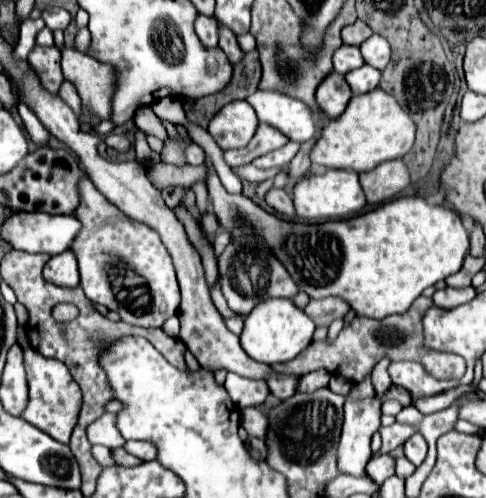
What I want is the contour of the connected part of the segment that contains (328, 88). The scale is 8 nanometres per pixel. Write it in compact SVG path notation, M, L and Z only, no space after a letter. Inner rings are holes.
M332 71L316 89L316 101L320 109L324 109L332 119L340 117L352 99L352 91L344 79L344 75Z

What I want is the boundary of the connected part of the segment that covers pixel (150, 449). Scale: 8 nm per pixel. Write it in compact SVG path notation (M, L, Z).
M128 441L128 443L124 445L124 449L126 449L130 455L134 455L134 457L138 457L138 459L142 459L142 461L152 461L152 459L156 459L156 445L150 443L150 441Z

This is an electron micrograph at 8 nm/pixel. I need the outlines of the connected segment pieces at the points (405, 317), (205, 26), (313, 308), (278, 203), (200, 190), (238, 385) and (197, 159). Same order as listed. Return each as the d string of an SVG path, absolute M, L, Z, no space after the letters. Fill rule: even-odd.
M420 295L412 307L402 313L402 315L390 315L384 319L370 319L370 317L354 317L350 323L344 325L344 329L338 333L336 339L322 339L322 341L312 341L312 345L308 345L308 349L304 349L304 353L300 353L300 357L286 361L286 363L276 363L272 365L274 371L284 371L284 373L292 373L292 375L306 375L310 371L318 371L318 369L326 369L328 373L336 373L342 375L352 381L358 383L358 379L362 381L372 369L374 365L382 359L382 357L390 357L392 361L398 359L420 359L424 361L424 367L440 379L456 379L464 375L464 359L456 357L452 353L432 353L432 351L424 351L420 347L422 343L422 317L426 313L426 309L432 307L432 299Z
M198 15L194 21L194 31L198 35L198 39L206 45L206 47L216 47L218 45L218 25L214 17L206 17L206 15Z
M324 297L324 299L310 299L310 303L304 307L308 317L316 325L330 325L332 319L344 317L348 313L350 305L340 297Z
M270 189L266 195L266 203L284 219L294 221L296 219L296 211L294 211L294 203L292 197L284 191L284 189Z
M198 181L198 183L194 183L190 189L192 189L194 195L196 195L196 207L198 207L198 211L204 213L204 209L210 209L210 205L208 205L208 189L206 189L206 183L204 183L204 181Z
M228 373L228 375L226 375L224 387L226 387L230 399L234 401L234 405L240 407L240 409L264 403L264 399L266 399L268 393L270 393L266 381L246 379L246 377L240 377L240 375L236 375L236 373Z
M196 143L186 145L184 147L184 155L186 155L186 163L190 163L190 165L202 165L204 163L204 151Z

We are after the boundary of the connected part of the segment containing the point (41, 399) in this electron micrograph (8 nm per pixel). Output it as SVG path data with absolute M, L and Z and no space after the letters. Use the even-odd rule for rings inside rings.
M30 347L24 349L24 367L26 367L26 375L28 375L30 399L22 413L22 419L28 421L30 425L36 425L40 431L54 437L56 441L68 443L72 429L76 425L76 419L78 419L78 411L80 411L80 401L82 401L80 387L72 379L68 367L62 365L62 361L42 357L40 353L36 353Z

